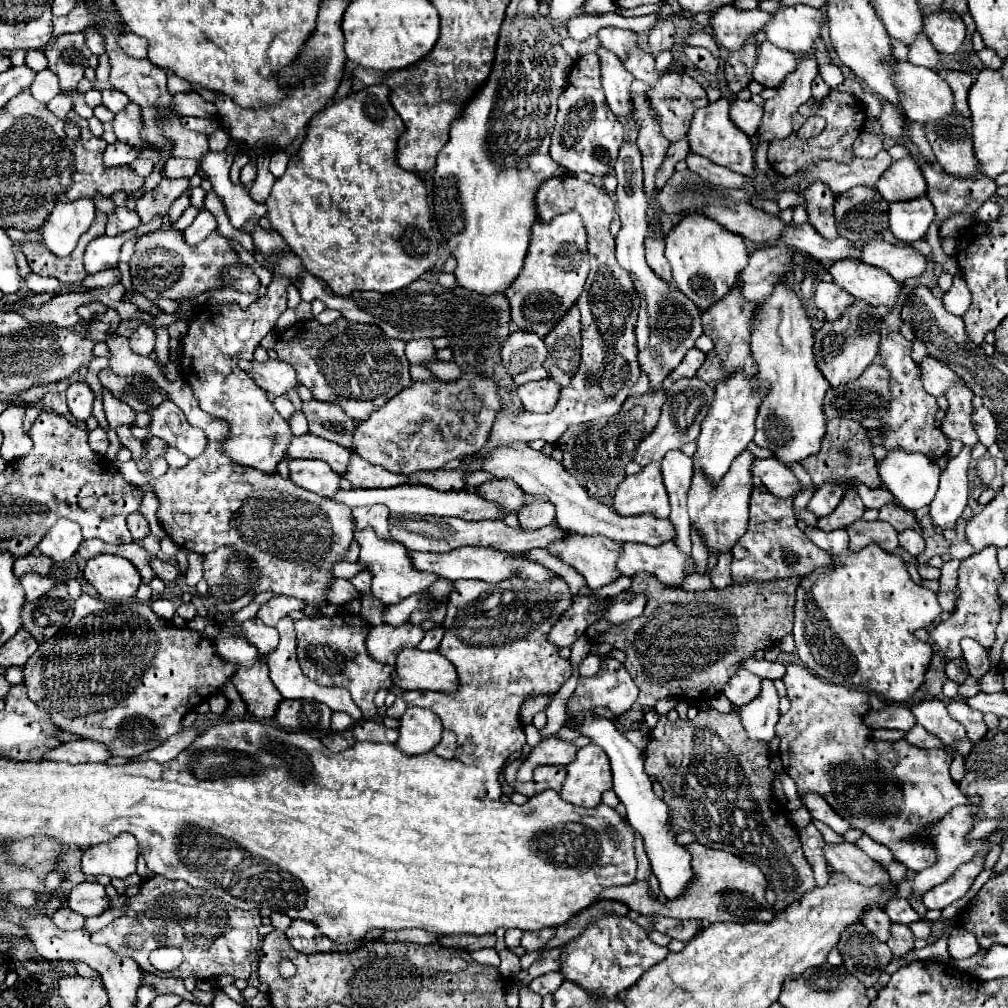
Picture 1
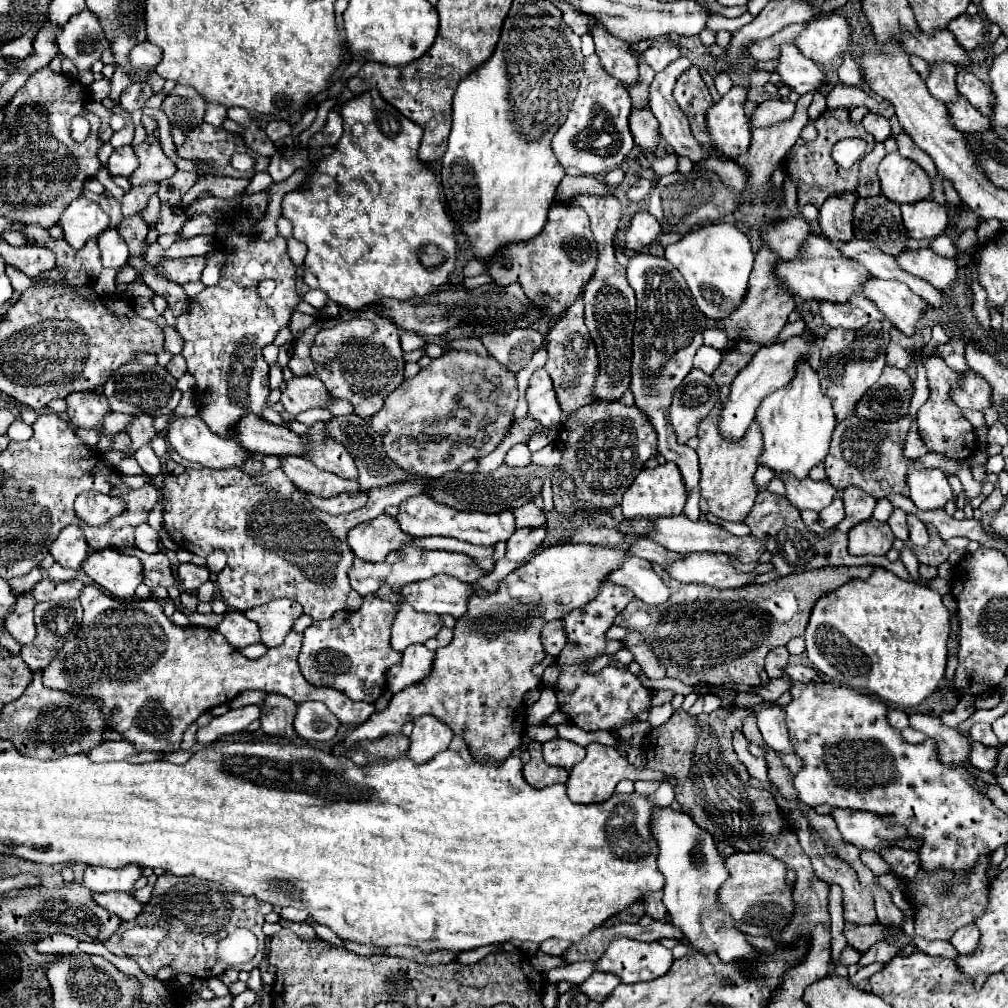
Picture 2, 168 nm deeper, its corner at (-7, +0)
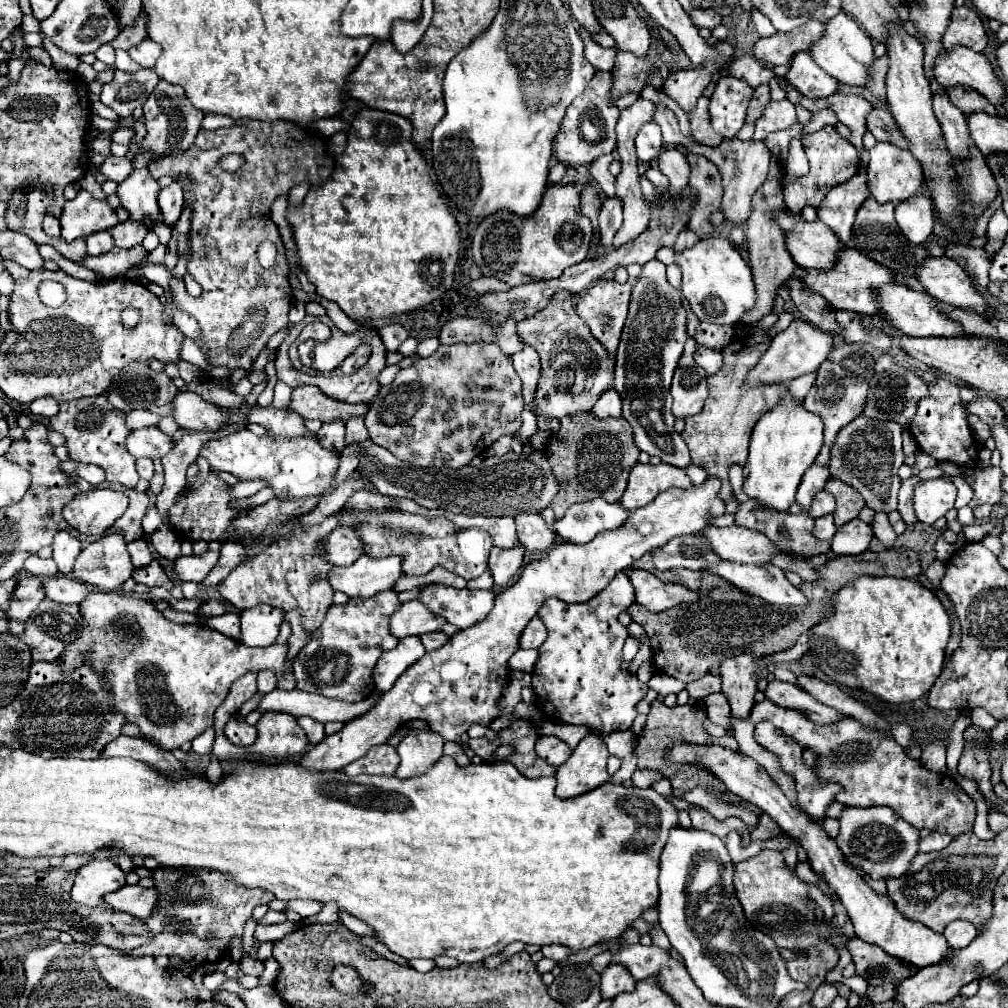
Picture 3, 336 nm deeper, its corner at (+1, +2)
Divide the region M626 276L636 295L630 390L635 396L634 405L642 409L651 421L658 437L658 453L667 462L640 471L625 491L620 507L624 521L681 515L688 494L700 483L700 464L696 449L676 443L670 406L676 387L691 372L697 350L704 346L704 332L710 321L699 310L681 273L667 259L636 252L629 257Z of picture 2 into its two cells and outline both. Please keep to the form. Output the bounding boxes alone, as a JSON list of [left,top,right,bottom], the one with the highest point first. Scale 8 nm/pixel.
[[626,252,710,494],[620,461,688,521]]

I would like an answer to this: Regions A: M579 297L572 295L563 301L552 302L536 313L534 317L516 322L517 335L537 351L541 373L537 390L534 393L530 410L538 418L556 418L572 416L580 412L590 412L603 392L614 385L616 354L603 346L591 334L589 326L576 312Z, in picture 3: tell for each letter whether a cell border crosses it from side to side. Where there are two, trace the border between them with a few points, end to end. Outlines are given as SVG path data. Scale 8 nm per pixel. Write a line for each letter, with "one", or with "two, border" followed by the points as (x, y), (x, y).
A: one

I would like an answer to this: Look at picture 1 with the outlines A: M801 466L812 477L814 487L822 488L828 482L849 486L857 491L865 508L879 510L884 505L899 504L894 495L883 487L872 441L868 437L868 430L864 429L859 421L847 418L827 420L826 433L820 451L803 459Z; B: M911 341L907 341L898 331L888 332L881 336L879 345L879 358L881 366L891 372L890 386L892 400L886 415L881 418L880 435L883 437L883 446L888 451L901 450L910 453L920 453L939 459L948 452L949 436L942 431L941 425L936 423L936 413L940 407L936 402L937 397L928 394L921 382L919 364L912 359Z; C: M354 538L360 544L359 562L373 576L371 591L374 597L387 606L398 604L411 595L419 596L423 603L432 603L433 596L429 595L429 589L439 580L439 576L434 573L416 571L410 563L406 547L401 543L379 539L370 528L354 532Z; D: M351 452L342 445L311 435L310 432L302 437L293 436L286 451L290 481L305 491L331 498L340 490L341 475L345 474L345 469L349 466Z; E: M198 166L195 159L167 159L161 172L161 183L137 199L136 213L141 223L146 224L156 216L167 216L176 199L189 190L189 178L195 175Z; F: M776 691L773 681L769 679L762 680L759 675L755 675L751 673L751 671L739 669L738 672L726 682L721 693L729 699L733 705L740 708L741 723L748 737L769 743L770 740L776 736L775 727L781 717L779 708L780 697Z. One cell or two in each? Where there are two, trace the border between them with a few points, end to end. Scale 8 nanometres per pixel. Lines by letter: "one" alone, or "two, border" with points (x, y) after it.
A: two, border (849, 486), (857, 482), (862, 482), (870, 488), (882, 486)
B: one
C: one
D: two, border (288, 460), (292, 458), (318, 459), (324, 461), (340, 475)
E: two, border (163, 172), (170, 178), (188, 178)
F: two, border (763, 680), (758, 694), (741, 708)

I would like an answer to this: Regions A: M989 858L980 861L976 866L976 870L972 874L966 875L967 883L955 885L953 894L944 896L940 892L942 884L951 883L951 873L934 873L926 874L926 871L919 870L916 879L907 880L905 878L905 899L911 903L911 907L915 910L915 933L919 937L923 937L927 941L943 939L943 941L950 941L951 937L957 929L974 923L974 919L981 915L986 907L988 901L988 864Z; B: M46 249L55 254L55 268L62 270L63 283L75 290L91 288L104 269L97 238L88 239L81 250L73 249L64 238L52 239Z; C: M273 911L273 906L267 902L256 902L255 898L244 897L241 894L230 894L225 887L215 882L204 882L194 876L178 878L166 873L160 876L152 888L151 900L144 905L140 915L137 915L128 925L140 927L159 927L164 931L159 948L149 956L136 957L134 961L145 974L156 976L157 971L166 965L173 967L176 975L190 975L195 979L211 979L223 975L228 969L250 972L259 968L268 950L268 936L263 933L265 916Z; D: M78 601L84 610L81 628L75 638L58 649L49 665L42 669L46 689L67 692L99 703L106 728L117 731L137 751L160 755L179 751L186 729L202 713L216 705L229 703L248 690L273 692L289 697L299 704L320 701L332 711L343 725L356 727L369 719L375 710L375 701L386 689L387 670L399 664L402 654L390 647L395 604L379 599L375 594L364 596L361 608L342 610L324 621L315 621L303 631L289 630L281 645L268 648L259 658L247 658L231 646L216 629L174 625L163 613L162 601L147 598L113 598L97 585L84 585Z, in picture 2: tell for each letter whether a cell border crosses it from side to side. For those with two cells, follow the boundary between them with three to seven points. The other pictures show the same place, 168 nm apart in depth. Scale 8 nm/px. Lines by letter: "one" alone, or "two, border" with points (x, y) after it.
A: one
B: one
C: one
D: two, border (302, 633), (297, 661), (303, 676), (317, 686), (332, 687), (353, 700), (373, 704)

